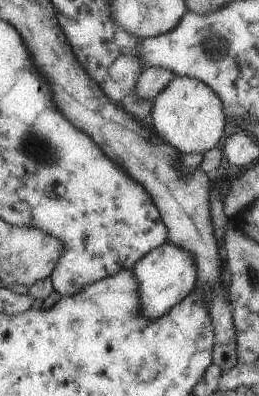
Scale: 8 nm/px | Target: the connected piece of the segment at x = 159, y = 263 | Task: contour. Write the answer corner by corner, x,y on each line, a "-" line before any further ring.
170,242
151,249
143,255
133,267
133,277
136,280
139,295
139,312
148,319
157,318
179,299
186,297
197,283
197,271
193,255

